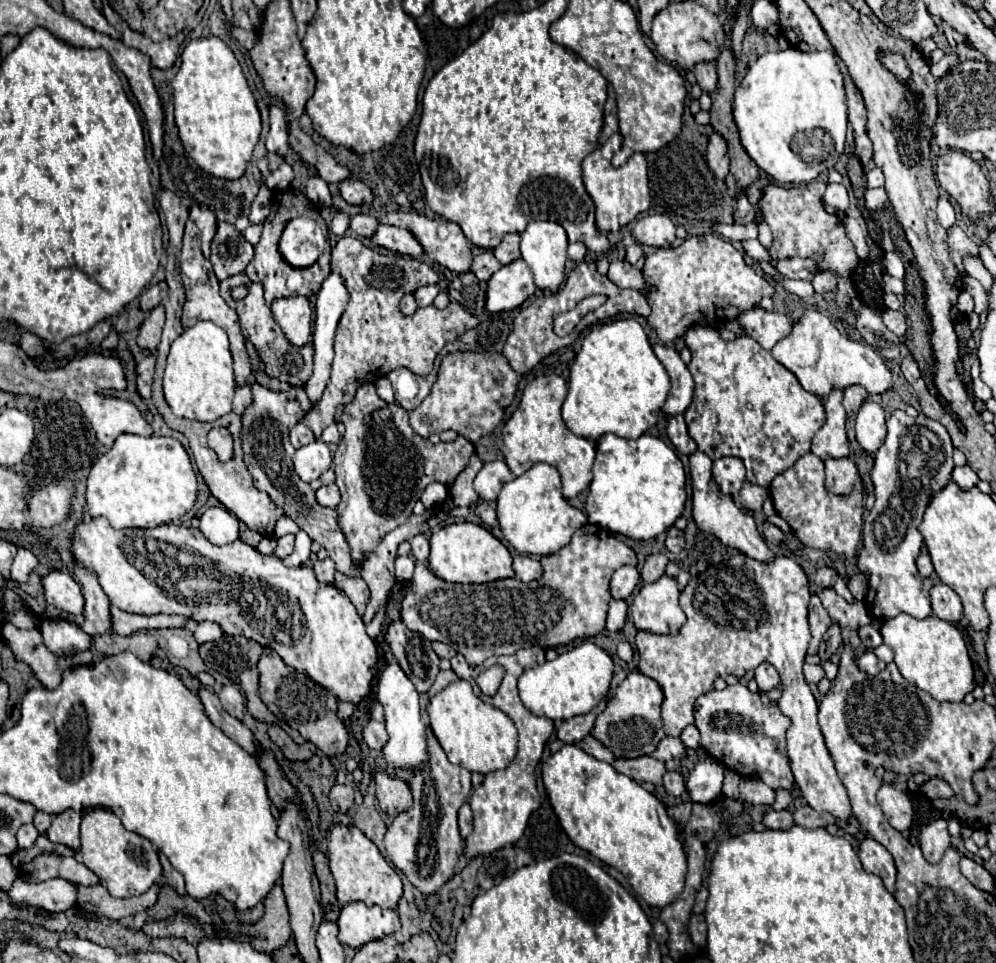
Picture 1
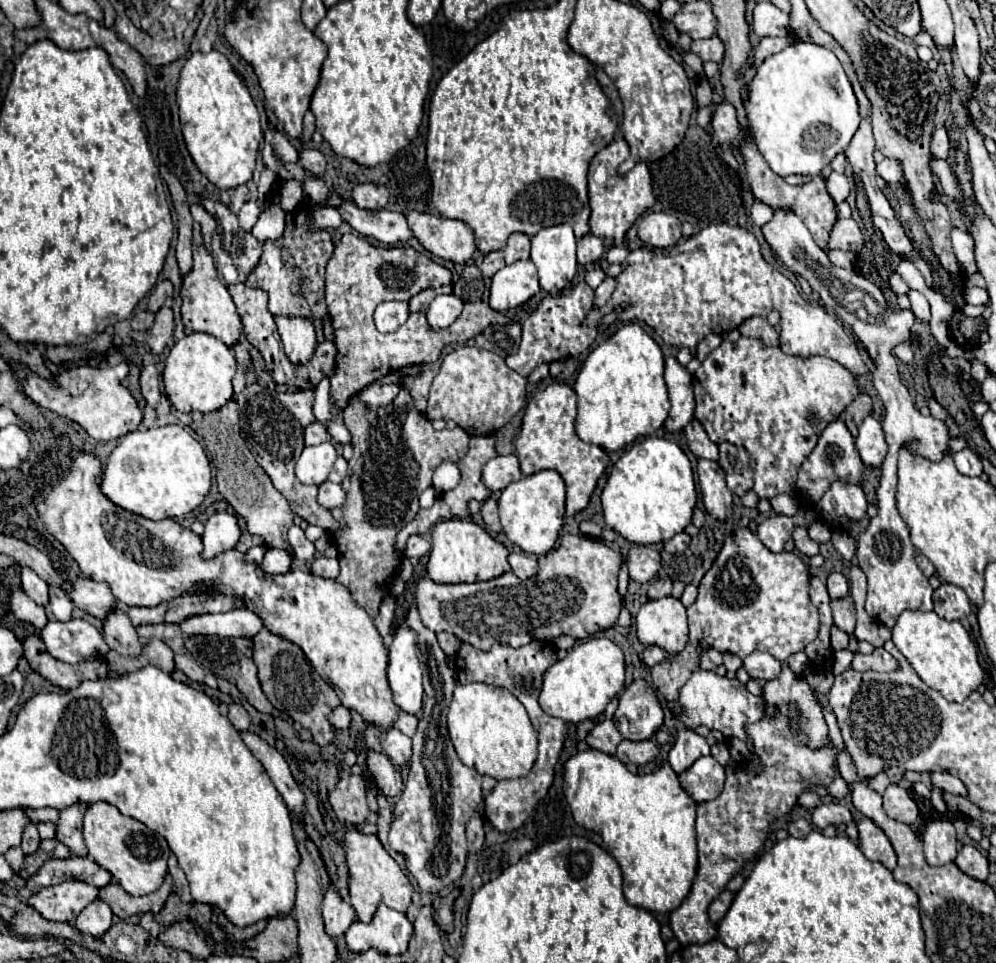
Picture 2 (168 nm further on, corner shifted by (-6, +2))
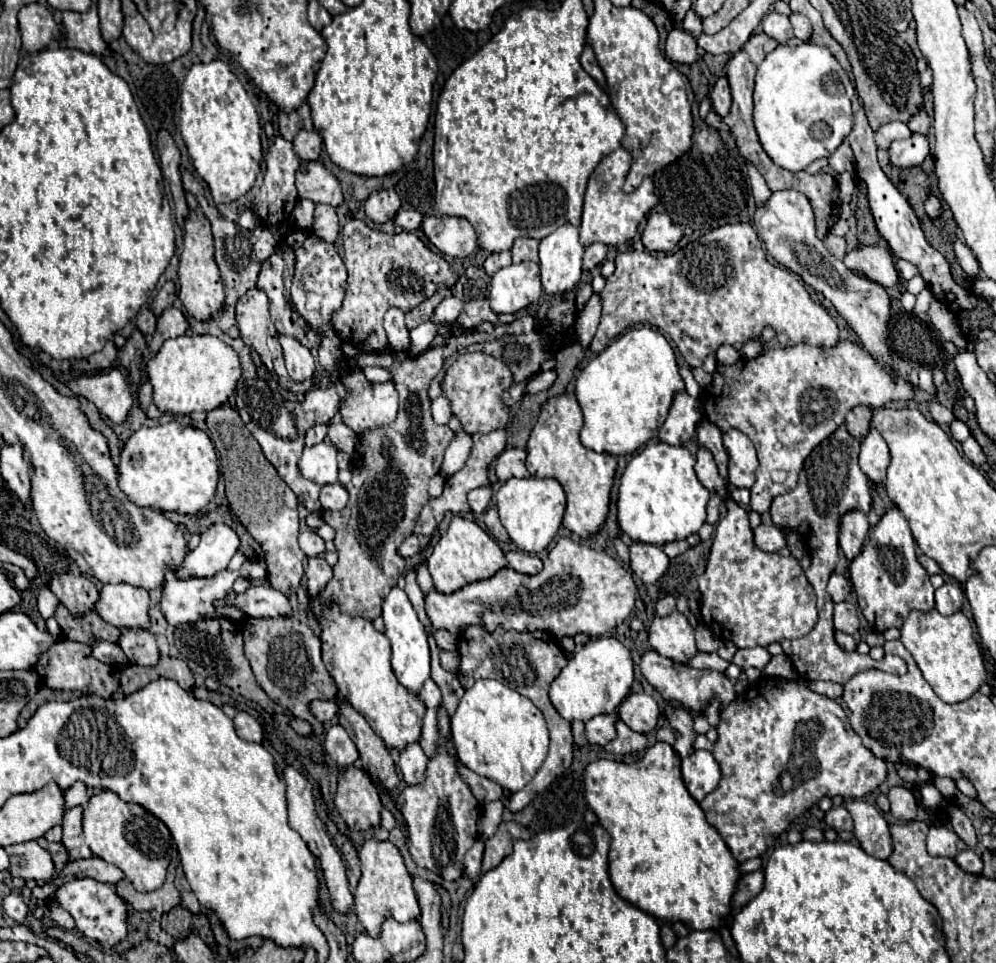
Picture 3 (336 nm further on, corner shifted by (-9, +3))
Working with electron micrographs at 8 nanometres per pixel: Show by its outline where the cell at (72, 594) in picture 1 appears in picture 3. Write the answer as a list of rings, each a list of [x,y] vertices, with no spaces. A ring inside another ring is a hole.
[[[127,583],[103,585],[95,611],[119,629],[149,629],[149,597],[141,587]]]

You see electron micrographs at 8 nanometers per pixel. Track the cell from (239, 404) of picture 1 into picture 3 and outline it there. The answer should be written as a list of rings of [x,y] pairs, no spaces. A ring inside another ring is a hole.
[[[181,167],[181,181],[185,191],[191,191],[195,197],[199,197],[199,205],[203,209],[203,213],[207,215],[207,219],[213,225],[213,245],[215,245],[215,263],[219,267],[221,273],[221,281],[225,287],[225,305],[221,307],[221,313],[217,313],[215,321],[217,325],[231,337],[239,337],[239,329],[237,329],[237,321],[235,321],[235,305],[239,301],[241,295],[245,295],[249,289],[255,287],[257,283],[257,275],[261,269],[261,263],[271,257],[279,245],[279,241],[275,239],[275,235],[267,229],[267,227],[257,227],[257,229],[243,229],[233,221],[227,221],[225,217],[219,215],[219,211],[207,201],[203,199],[203,185],[191,175],[191,171],[187,171],[185,167]]]

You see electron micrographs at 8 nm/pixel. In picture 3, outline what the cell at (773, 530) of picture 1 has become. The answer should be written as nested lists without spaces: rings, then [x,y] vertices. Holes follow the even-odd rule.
[[[759,525],[753,529],[753,541],[761,551],[775,553],[785,547],[785,533],[781,531],[781,527],[775,527],[775,525],[771,525],[771,527]]]

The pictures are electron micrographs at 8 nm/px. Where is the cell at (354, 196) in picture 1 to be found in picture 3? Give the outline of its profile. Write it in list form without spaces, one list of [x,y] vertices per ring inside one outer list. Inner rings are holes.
[[[379,191],[365,201],[365,213],[373,223],[391,221],[401,207],[401,201],[395,191]]]

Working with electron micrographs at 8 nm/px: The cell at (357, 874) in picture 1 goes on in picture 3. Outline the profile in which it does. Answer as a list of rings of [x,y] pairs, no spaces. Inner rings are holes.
[[[369,839],[363,843],[359,851],[359,859],[361,859],[363,875],[355,891],[355,913],[357,913],[357,919],[363,923],[365,931],[371,937],[379,937],[381,925],[387,917],[393,917],[399,923],[419,919],[419,905],[413,891],[413,879],[403,863],[399,849],[389,841]]]

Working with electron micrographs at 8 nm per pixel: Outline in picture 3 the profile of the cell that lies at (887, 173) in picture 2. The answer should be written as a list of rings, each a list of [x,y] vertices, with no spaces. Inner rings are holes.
[[[911,133],[907,139],[893,141],[889,147],[891,163],[899,167],[915,167],[921,165],[923,159],[929,155],[929,135]]]

